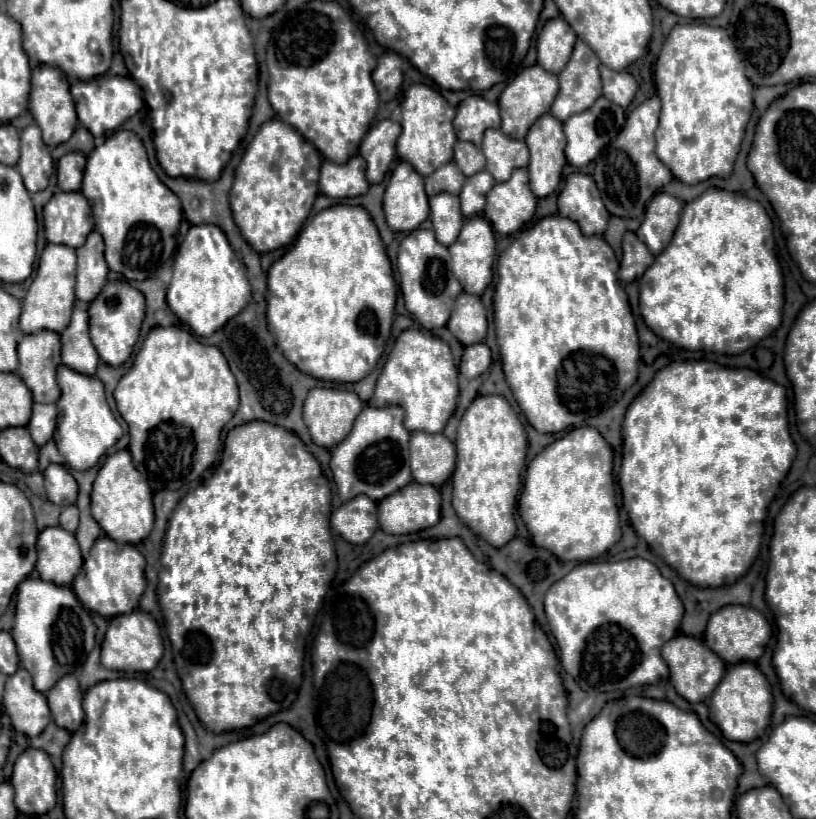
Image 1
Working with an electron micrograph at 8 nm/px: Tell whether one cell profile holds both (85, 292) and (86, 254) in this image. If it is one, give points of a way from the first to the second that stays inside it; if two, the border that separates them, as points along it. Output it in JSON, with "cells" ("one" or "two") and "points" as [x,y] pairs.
{"cells":"one","points":[[82,265]]}

